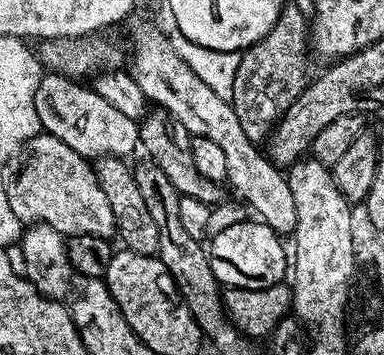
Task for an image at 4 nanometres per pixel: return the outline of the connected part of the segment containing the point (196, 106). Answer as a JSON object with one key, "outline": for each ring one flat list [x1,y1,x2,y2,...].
{"outline":[[147,21,135,22,130,31,133,57,128,58,127,72,134,77,148,102,167,111,192,138,207,139,220,146,225,156,226,182,262,222,281,237,292,236,297,221,296,202,290,180,262,150,247,137,230,102,220,99,191,67,175,53,168,34]]}

